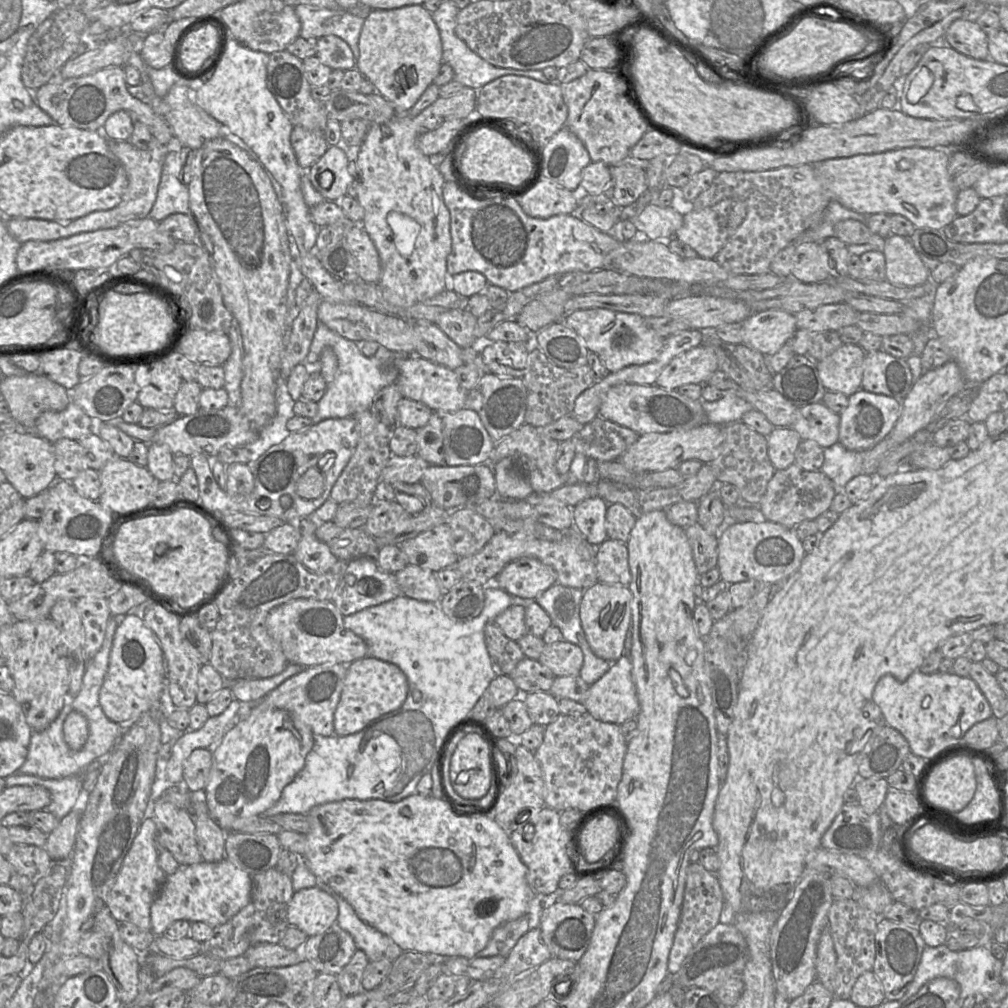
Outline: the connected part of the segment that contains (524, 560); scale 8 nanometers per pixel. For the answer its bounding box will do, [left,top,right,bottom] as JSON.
[493,557,557,599]

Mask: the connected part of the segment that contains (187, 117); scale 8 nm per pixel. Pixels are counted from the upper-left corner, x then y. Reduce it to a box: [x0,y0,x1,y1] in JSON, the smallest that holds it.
[160,84,222,150]

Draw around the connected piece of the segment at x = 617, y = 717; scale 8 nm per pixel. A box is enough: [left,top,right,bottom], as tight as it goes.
[583,655,640,726]

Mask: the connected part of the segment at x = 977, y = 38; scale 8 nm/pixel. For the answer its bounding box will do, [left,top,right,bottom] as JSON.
[945,19,989,59]

